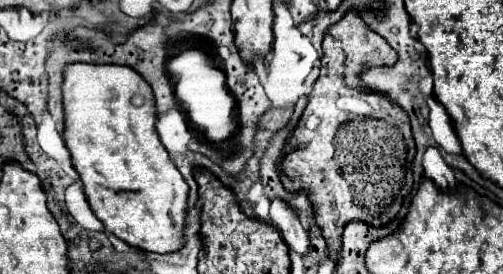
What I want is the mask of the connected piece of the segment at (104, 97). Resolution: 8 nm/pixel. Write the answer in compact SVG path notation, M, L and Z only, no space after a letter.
M65 65L63 73L63 111L65 111L65 145L71 151L73 167L83 183L89 207L105 225L105 231L123 239L131 247L153 253L171 253L181 247L187 183L173 165L169 151L161 145L155 131L155 99L145 79L127 65Z

